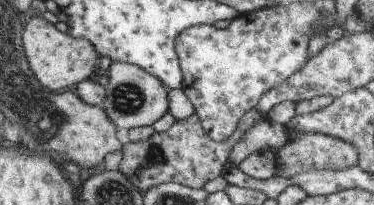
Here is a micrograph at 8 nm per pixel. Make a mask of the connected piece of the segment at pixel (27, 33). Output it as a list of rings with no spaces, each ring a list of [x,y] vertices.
[[[40,16],[28,18],[28,23],[23,23],[21,41],[28,69],[40,87],[51,92],[72,90],[80,81],[88,79],[94,67],[98,65],[92,43],[80,37],[76,39],[76,37],[60,33],[55,25],[48,23]]]

